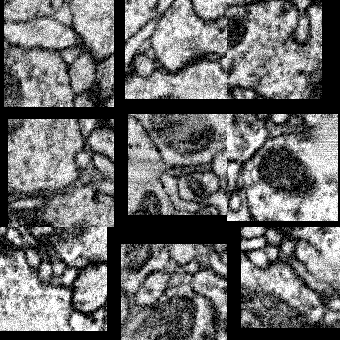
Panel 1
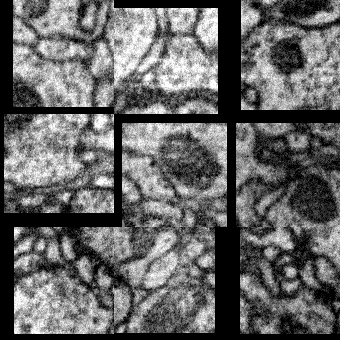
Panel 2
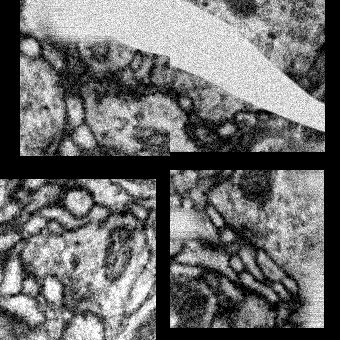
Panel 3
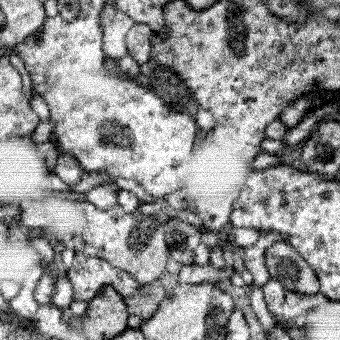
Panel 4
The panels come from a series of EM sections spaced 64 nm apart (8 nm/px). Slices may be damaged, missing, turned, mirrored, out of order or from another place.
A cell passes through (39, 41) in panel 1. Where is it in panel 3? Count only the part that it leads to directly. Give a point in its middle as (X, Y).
(31, 47)

